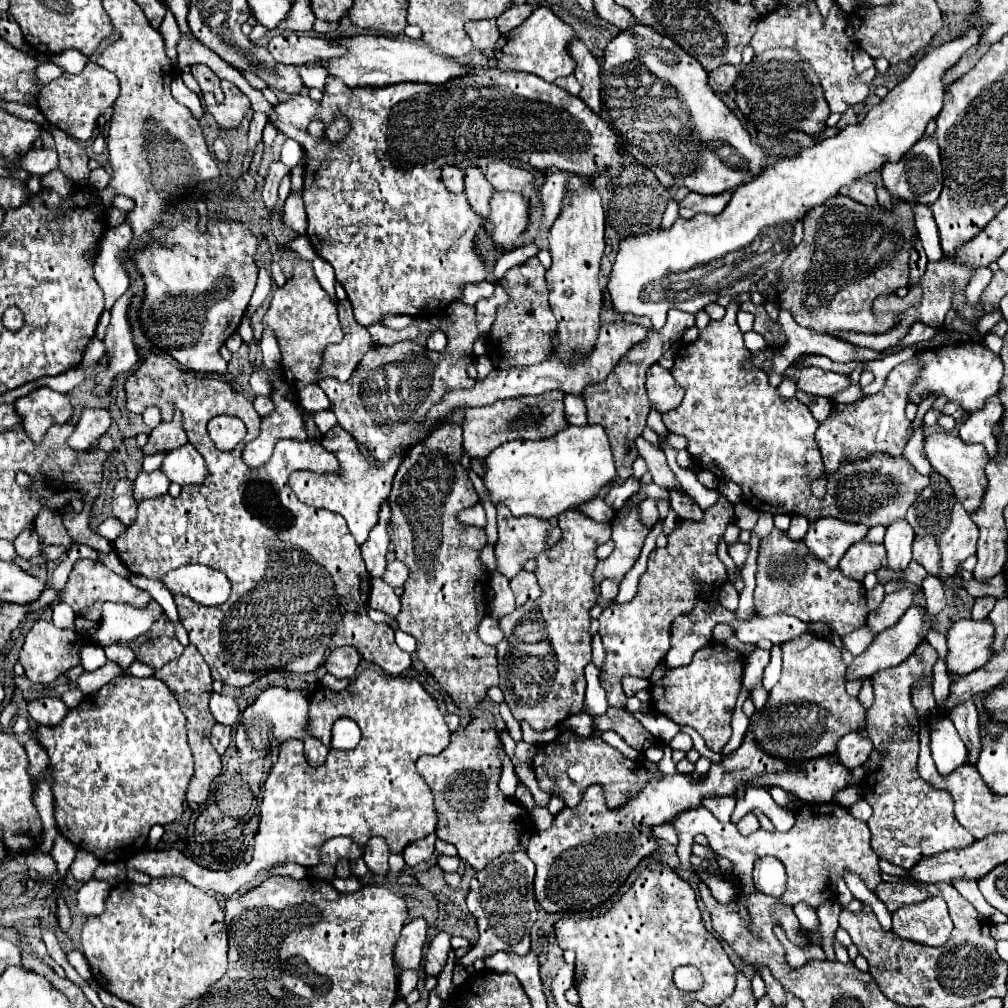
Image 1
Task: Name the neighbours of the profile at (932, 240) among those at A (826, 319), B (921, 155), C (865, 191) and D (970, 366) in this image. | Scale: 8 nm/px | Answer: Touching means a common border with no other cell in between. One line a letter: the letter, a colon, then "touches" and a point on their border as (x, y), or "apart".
A: touches (915, 222)
B: touches (923, 204)
C: apart
D: apart

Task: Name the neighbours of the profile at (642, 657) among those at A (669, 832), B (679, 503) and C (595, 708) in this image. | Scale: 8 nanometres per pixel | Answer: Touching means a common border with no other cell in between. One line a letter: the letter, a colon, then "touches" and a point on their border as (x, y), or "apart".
A: apart
B: touches (694, 519)
C: touches (604, 689)

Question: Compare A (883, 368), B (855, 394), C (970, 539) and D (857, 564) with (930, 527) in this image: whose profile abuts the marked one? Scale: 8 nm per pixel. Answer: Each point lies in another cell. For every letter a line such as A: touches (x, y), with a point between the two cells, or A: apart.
A: apart
B: apart
C: touches (949, 521)
D: apart

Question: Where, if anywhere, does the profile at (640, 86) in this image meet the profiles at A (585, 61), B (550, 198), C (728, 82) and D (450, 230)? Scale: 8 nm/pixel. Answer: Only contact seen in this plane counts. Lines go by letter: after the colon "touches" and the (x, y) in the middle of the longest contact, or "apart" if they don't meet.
A: touches (600, 91)
B: apart
C: touches (709, 84)
D: touches (611, 129)

